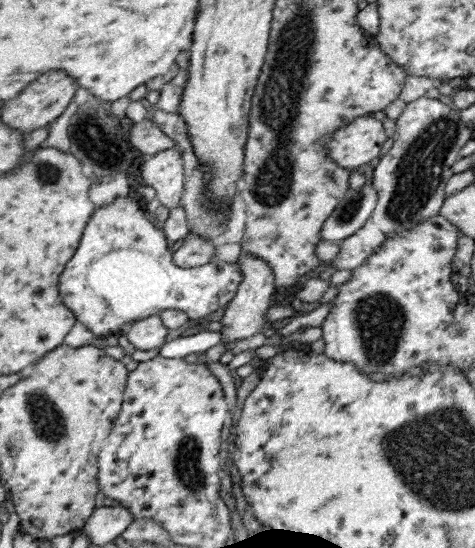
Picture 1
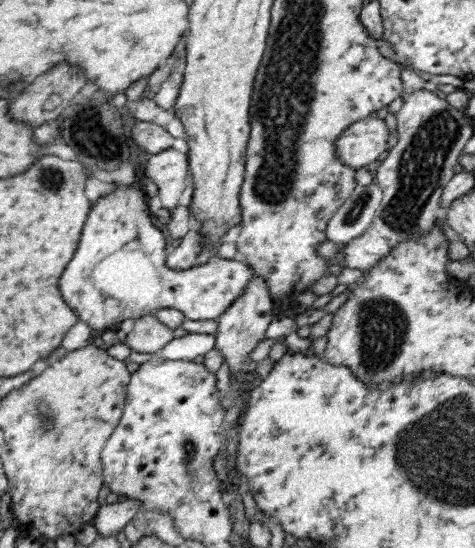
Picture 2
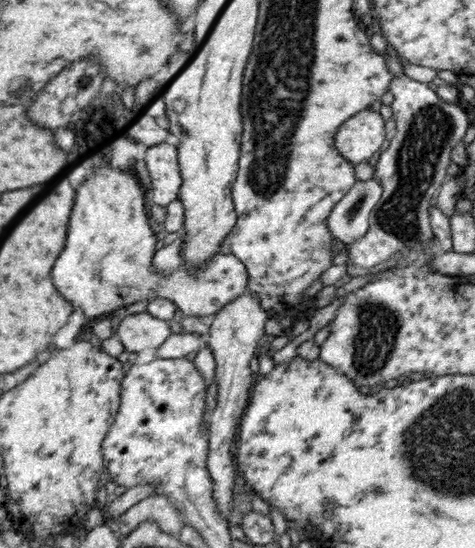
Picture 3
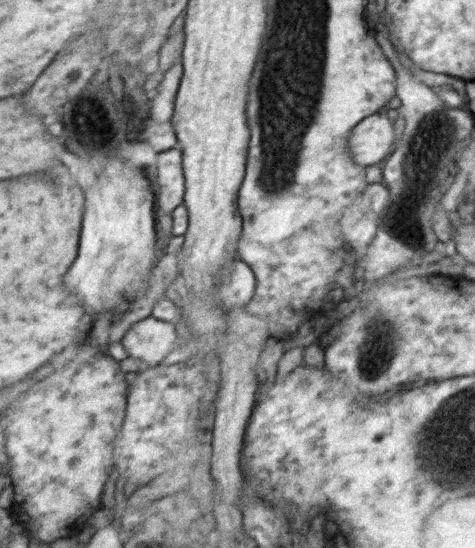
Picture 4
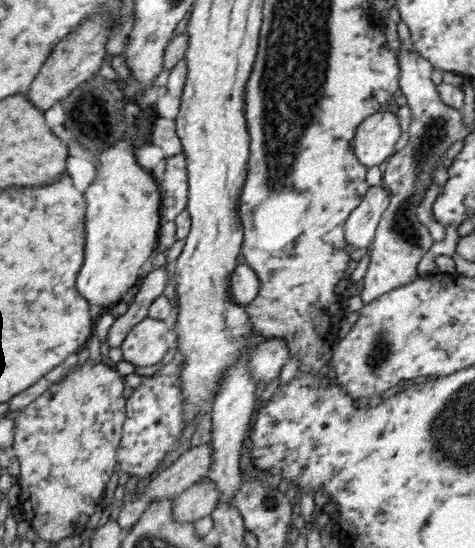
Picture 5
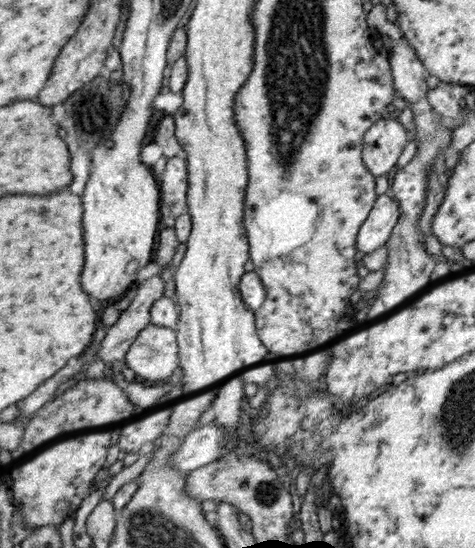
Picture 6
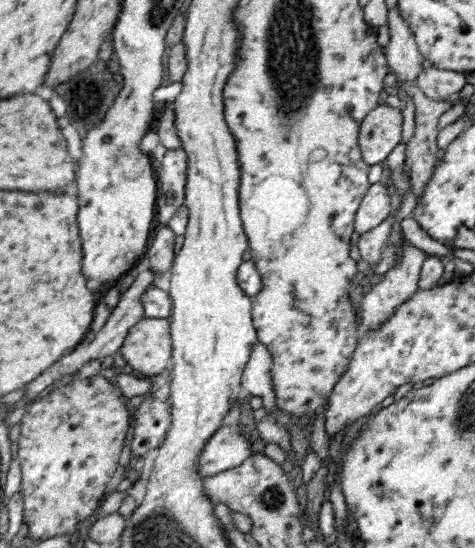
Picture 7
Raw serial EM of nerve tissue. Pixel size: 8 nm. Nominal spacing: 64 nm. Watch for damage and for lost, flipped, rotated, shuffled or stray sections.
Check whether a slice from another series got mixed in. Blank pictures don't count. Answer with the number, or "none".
none

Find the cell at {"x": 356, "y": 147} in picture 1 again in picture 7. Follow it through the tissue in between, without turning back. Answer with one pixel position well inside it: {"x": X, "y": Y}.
{"x": 381, "y": 131}

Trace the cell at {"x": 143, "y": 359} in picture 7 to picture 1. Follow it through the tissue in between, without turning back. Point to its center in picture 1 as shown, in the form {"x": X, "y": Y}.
{"x": 150, "y": 334}

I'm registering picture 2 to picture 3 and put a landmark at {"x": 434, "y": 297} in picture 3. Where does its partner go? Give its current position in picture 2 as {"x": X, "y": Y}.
{"x": 438, "y": 300}

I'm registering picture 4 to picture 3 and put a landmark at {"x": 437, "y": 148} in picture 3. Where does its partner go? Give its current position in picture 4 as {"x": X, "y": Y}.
{"x": 441, "y": 151}

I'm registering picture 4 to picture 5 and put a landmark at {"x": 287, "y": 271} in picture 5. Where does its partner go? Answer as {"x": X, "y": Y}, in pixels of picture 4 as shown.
{"x": 285, "y": 268}

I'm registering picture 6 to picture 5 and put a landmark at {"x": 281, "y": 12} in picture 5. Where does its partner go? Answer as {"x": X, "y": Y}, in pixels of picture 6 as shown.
{"x": 282, "y": 23}

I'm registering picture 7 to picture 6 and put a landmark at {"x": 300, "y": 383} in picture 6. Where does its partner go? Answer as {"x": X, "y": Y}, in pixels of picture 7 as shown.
{"x": 305, "y": 393}

